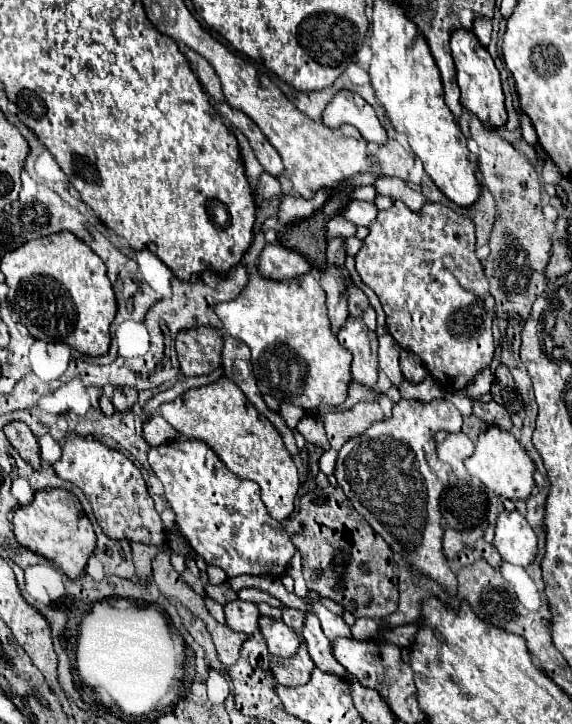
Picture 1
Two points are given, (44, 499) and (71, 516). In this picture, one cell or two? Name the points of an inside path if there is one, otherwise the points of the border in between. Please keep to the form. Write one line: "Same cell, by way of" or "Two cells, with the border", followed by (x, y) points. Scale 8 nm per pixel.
Same cell, by way of (43, 506)

